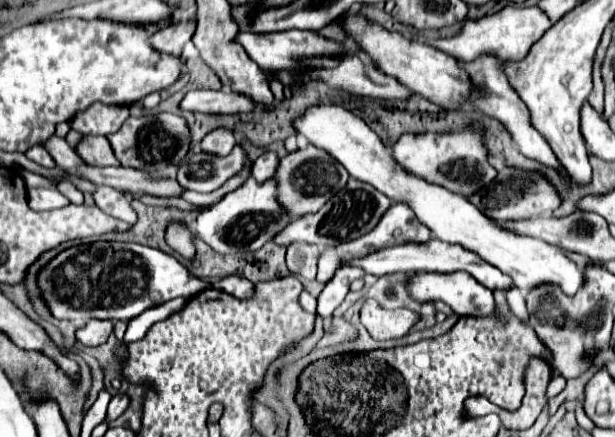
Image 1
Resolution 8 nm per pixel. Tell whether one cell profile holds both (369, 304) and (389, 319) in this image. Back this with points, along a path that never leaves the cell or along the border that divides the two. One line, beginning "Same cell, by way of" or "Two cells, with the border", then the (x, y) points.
Same cell, by way of (378, 313)

